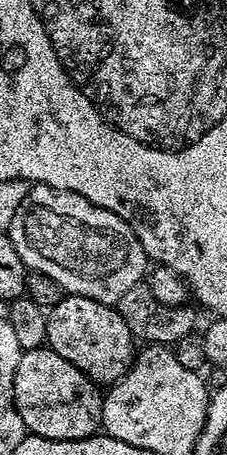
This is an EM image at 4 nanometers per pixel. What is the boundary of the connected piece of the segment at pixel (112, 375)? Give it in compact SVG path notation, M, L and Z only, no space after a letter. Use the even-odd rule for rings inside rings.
M66 294L58 305L49 309L46 321L48 322L46 331L48 347L56 354L60 354L60 358L68 358L72 366L79 368L86 377L99 386L115 384L134 362L136 341L134 335L128 330L128 326L124 326L124 318L120 318L117 307L101 304L87 296Z

